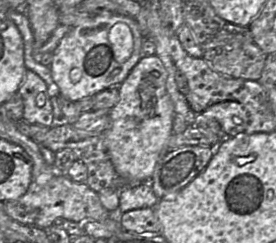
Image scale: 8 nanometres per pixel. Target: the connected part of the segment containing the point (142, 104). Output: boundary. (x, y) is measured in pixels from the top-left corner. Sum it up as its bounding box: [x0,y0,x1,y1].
[103,54,175,186]

